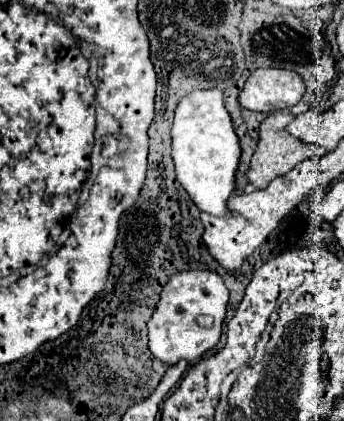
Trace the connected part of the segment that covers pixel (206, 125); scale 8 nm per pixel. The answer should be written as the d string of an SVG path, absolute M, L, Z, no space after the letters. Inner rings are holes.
M192 91L176 107L172 125L172 159L180 185L188 191L200 211L216 217L230 217L228 199L236 193L236 171L240 165L240 137L234 131L230 113L224 107L222 91Z

